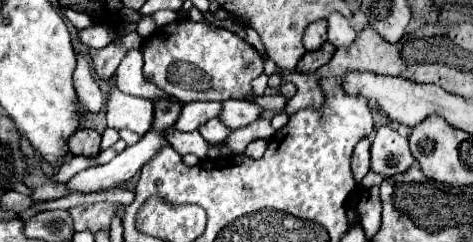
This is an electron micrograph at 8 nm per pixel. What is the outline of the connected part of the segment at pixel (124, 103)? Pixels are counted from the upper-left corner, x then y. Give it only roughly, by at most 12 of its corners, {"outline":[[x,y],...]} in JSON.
{"outline":[[109,94],[107,126],[143,136],[153,124],[151,100]]}

